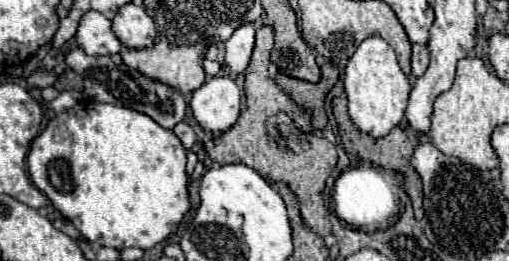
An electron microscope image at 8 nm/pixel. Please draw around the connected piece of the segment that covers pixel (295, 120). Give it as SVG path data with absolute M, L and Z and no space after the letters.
M259 26L255 36L255 47L251 62L245 72L245 112L239 116L235 126L225 134L204 143L207 156L221 165L240 163L257 170L267 182L285 182L289 188L299 188L295 194L301 202L303 222L319 236L331 234L331 222L323 202L323 188L327 176L337 164L337 150L331 142L319 138L317 144L309 142L311 132L301 128L309 126L309 114L303 112L267 74L269 52L273 48L273 26Z

